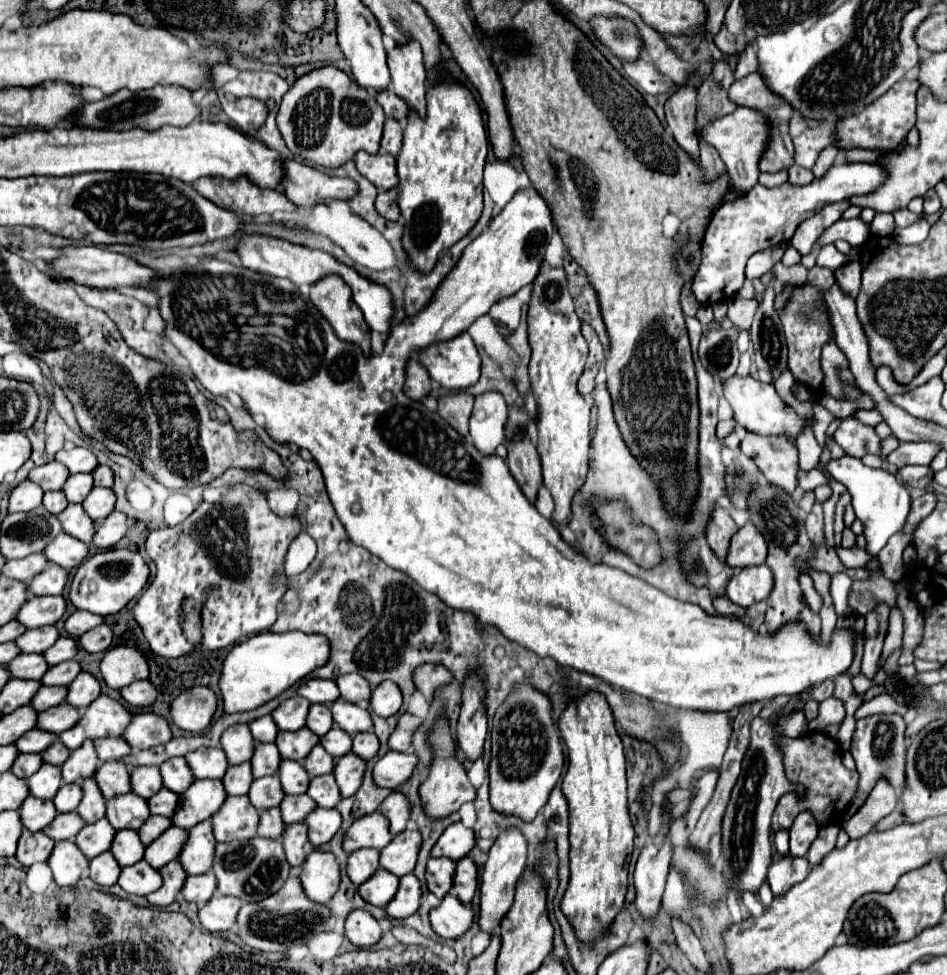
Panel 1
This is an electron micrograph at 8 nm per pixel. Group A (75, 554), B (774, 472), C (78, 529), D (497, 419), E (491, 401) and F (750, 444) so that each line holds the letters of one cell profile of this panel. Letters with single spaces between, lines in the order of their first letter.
A
B F
C
D E

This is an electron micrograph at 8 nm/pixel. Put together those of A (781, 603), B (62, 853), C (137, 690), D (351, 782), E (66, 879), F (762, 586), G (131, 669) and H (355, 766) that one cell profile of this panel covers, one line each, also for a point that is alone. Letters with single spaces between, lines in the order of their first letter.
A
B E
C
D H
F
G

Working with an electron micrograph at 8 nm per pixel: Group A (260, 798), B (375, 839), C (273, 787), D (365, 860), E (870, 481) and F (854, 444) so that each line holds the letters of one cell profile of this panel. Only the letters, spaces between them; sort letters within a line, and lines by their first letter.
A C
B
D
E
F

